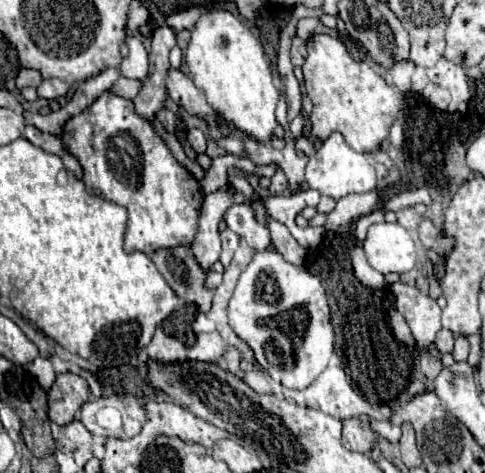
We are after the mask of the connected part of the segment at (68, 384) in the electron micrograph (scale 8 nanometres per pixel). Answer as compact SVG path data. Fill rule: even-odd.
M59 374L49 390L49 420L65 426L75 420L79 408L89 400L89 386L77 374Z

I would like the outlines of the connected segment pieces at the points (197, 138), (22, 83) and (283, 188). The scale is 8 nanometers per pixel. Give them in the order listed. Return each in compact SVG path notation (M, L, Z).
M191 128L191 130L189 130L189 134L187 134L187 140L189 140L191 148L193 148L197 154L199 154L199 152L205 152L207 138L205 138L205 134L203 134L201 130L197 130L197 128Z
M21 68L19 76L17 76L17 88L25 88L25 86L31 86L31 88L37 88L41 84L41 76L37 70L27 70L27 68Z
M275 172L275 176L271 178L271 186L269 186L271 194L283 194L287 192L287 180L283 172Z

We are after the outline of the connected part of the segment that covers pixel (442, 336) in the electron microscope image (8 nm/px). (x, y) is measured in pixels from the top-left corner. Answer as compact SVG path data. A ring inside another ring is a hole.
M439 330L435 338L435 346L441 354L451 354L453 352L453 334L449 330Z

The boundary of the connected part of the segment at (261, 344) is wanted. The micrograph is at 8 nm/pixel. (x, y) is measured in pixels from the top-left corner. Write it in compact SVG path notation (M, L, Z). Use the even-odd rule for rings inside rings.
M255 252L229 300L227 316L235 334L253 350L257 364L285 388L305 390L333 356L331 312L321 280L289 264L279 252Z

